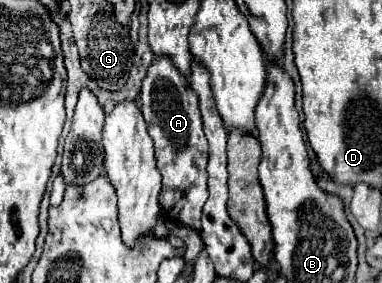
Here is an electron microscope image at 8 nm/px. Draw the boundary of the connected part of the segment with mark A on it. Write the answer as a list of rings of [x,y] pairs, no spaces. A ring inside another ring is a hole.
[[[154,57],[140,91],[142,115],[148,125],[148,133],[154,141],[154,155],[162,173],[160,207],[162,215],[178,225],[200,231],[202,207],[208,199],[208,143],[202,131],[202,117],[198,111],[198,95],[190,89],[184,75],[166,57]]]

